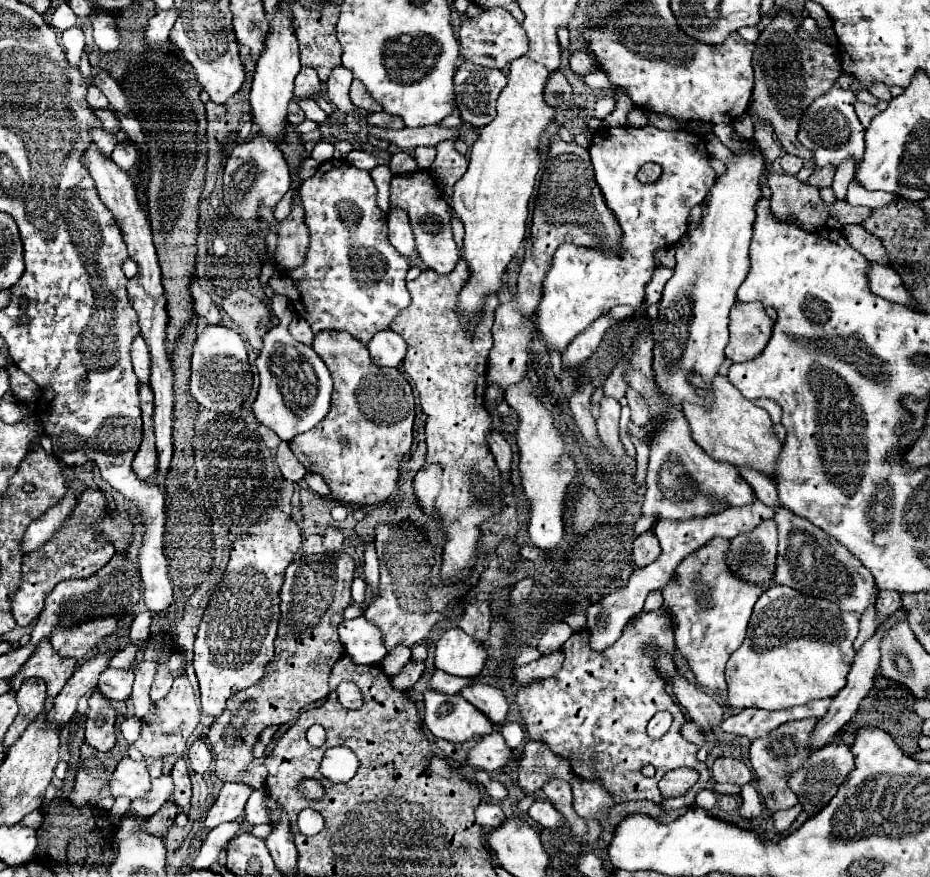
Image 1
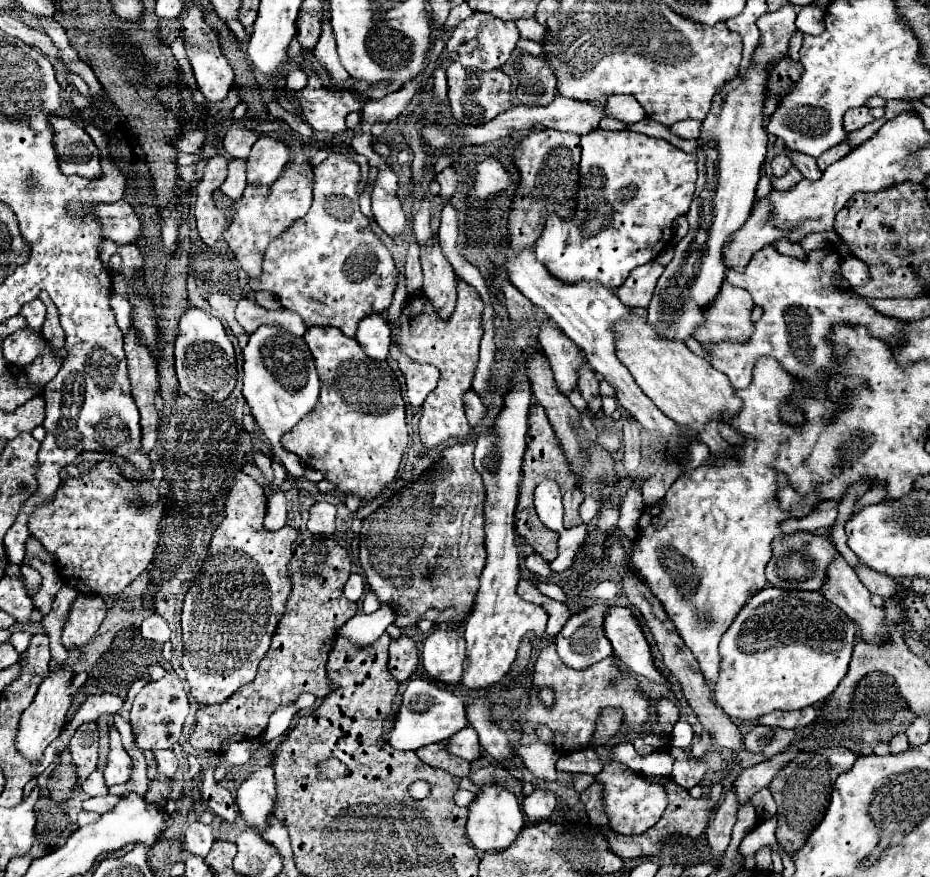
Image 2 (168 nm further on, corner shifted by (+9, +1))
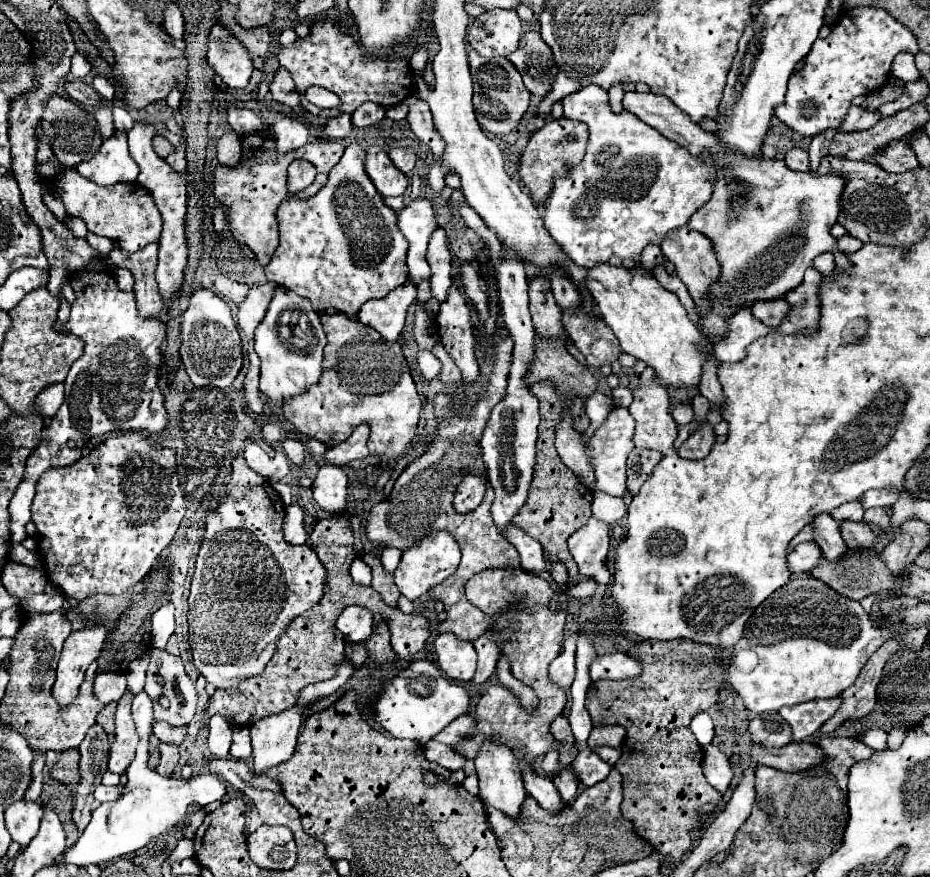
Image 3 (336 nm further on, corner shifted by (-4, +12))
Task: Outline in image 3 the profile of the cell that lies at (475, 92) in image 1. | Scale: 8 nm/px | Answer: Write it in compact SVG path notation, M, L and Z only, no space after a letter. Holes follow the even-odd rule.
M470 51L468 59L474 81L474 111L480 127L494 135L510 133L512 129L516 129L516 125L520 123L530 105L530 91L524 87L522 75L506 57L486 59L476 51Z

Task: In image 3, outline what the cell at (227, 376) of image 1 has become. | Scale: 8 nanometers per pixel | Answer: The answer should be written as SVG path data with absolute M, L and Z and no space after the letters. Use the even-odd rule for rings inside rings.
M196 289L190 297L188 309L182 315L180 335L180 357L190 381L196 387L230 387L242 367L242 341L226 301L222 301L210 289Z

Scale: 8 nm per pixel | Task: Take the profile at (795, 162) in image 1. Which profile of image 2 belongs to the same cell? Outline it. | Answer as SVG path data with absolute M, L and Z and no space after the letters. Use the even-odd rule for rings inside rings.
M785 154L775 156L771 160L771 172L773 172L773 176L785 176L789 168L791 168L791 158L785 156Z

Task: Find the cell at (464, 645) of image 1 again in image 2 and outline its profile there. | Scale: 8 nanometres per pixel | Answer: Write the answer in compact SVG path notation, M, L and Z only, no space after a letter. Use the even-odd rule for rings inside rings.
M435 630L423 644L423 668L435 680L457 684L463 674L467 644L455 630Z

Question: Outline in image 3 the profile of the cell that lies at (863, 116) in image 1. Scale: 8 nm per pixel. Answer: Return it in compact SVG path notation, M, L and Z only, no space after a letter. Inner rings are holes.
M850 107L850 111L846 113L846 119L842 121L840 131L844 131L844 133L866 131L866 129L874 127L874 123L878 123L878 119L880 119L878 111L864 111L862 107Z

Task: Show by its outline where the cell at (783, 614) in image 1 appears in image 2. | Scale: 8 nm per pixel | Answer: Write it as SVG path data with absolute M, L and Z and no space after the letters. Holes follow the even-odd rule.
M767 586L741 608L723 634L715 702L733 720L751 722L773 710L801 710L827 700L847 674L857 626L821 592Z

